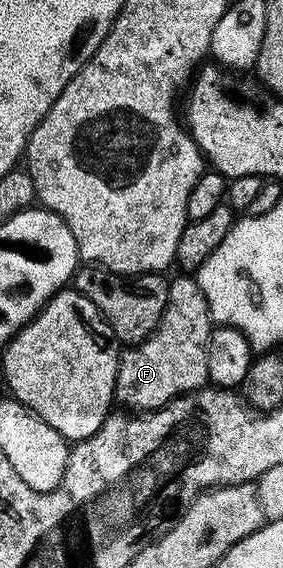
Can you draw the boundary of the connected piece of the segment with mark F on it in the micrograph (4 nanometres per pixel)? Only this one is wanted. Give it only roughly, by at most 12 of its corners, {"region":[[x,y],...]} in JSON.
{"region":[[192,275],[121,353],[116,395],[155,412],[210,383],[215,325]]}

